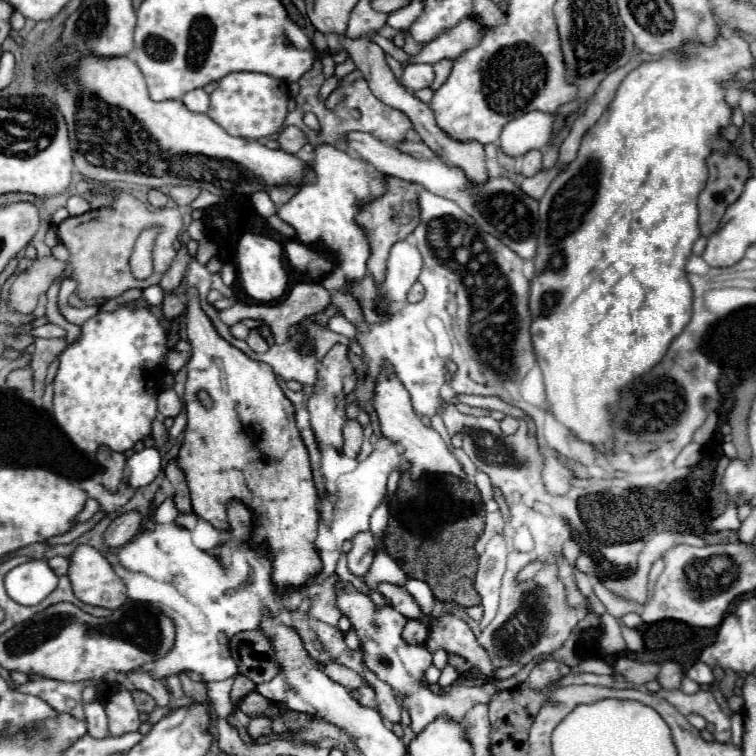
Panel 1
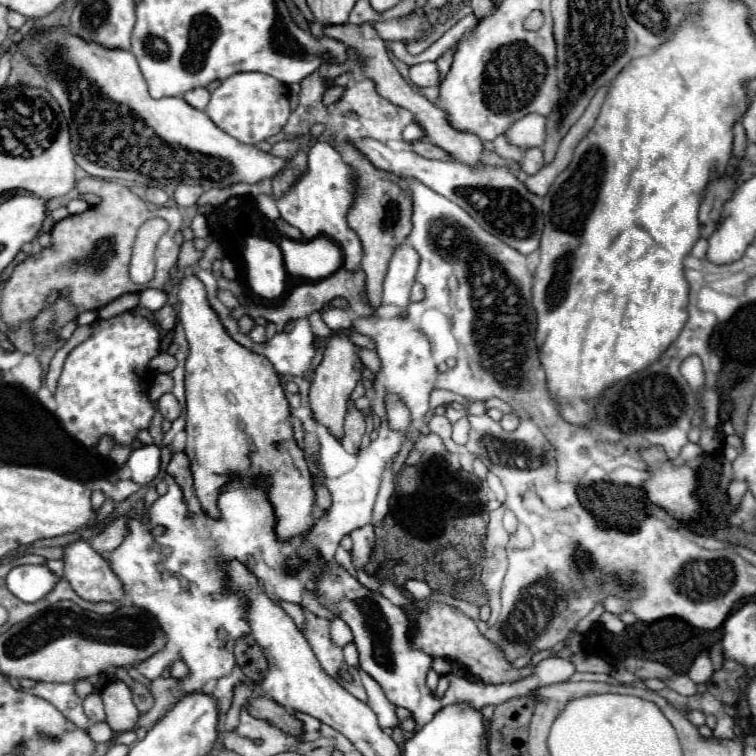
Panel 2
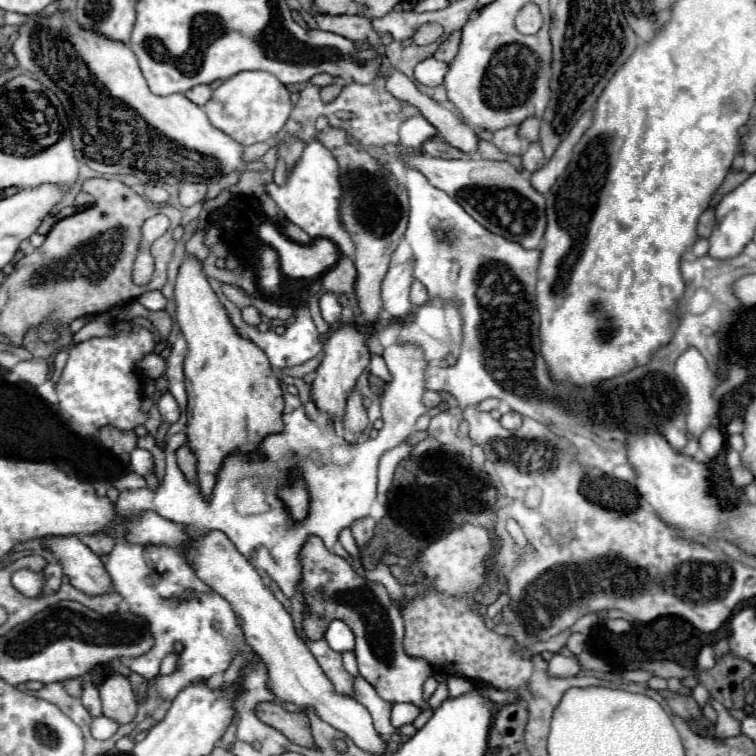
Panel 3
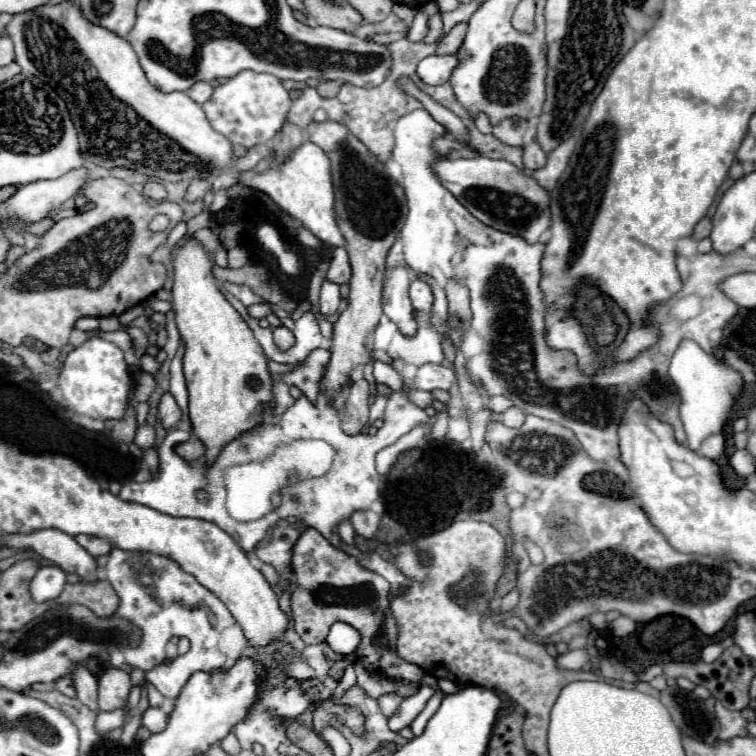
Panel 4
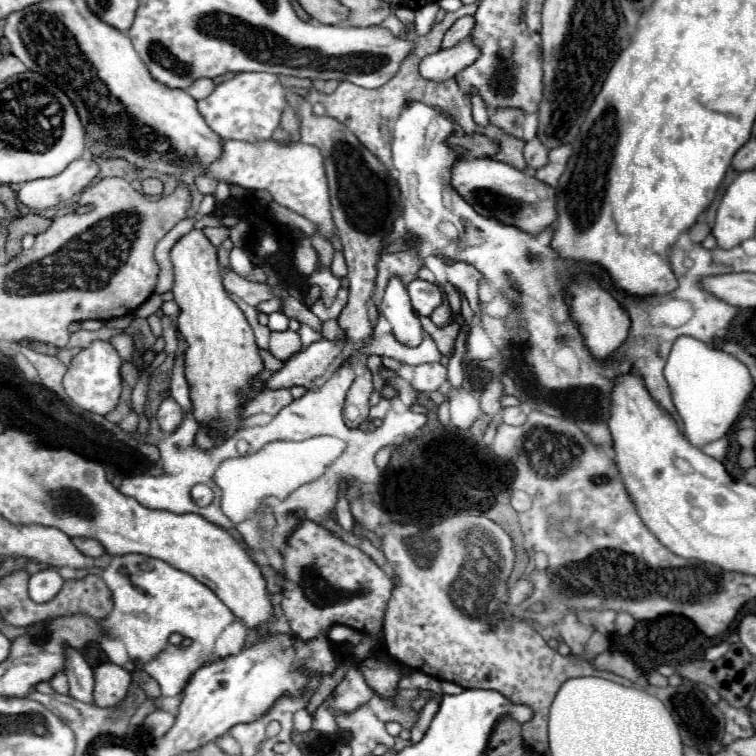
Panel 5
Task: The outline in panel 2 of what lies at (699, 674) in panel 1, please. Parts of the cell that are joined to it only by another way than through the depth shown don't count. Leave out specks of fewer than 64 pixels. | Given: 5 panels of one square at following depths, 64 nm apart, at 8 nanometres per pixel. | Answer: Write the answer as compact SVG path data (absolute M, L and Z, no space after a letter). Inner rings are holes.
M702 652L696 660L694 660L694 664L690 666L690 672L688 672L688 676L696 682L696 684L702 684L702 682L708 682L710 680L710 676L712 676L712 662L710 662L710 658L708 658L708 652Z

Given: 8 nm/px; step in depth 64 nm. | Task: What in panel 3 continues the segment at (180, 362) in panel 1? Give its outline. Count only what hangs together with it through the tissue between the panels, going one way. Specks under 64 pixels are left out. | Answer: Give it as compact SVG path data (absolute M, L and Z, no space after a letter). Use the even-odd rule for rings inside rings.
M152 353L148 354L140 364L138 364L140 368L142 368L142 372L148 376L148 378L160 378L162 374L164 374L164 370L167 369L167 363L160 354Z

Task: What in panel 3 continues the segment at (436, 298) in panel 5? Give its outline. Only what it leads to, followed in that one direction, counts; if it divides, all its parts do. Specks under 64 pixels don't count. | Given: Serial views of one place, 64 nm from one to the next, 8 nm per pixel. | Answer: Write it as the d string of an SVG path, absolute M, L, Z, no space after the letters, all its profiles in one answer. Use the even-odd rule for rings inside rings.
M414 282L414 284L412 284L410 302L412 302L414 306L422 306L422 304L428 302L428 292L426 292L426 288L424 288L420 282Z

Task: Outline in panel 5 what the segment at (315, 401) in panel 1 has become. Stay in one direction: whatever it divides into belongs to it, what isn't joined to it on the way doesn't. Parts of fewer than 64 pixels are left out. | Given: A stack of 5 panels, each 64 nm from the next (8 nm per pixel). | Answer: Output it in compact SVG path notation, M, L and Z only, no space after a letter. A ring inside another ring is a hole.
M296 96L296 102L302 114L302 128L300 128L302 142L318 146L320 152L324 154L324 166L330 184L332 216L348 264L350 298L346 308L338 316L340 338L350 346L368 344L378 320L374 294L376 294L380 254L388 246L392 224L400 212L400 190L396 182L390 178L384 164L368 148L364 148L360 140L356 140L356 136L348 128L344 128L344 124L328 116L314 116L312 106L304 102L304 98L300 96Z

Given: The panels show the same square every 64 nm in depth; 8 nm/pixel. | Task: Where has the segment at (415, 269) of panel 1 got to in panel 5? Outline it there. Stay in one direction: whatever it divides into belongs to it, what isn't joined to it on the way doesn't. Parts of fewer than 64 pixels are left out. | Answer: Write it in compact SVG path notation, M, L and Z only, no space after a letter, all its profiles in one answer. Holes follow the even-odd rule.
M394 276L384 292L384 298L380 302L382 314L388 318L388 322L394 326L394 334L400 342L416 346L422 340L422 326L420 318L414 312L410 304L410 296L406 290L406 284L402 282L400 276Z

